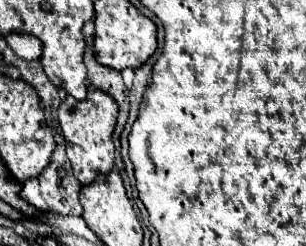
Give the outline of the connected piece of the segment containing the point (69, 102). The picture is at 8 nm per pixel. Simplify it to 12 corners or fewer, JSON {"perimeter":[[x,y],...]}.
{"perimeter":[[88,85],[58,107],[82,185],[114,167],[116,101]]}

